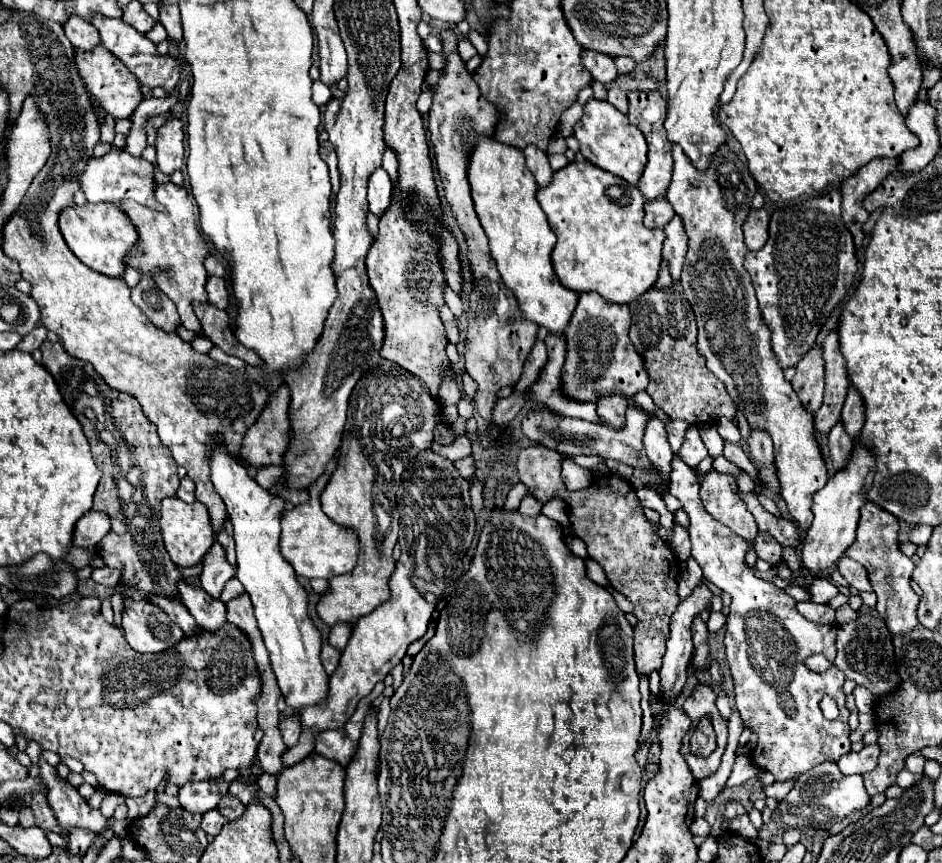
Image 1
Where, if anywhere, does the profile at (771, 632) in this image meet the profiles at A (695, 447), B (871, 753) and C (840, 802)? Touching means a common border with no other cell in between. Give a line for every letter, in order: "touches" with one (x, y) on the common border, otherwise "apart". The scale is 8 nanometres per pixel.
A: touches (685, 462)
B: touches (842, 755)
C: touches (817, 765)

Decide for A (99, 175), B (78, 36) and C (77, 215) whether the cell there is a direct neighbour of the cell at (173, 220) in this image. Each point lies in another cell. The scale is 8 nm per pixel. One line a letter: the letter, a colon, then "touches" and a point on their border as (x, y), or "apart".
A: touches (144, 205)
B: apart
C: touches (134, 230)

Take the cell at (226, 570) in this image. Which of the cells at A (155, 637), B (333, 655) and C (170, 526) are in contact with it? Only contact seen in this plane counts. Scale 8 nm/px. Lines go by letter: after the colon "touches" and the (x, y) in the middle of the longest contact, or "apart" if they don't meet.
A: apart
B: apart
C: touches (208, 550)

